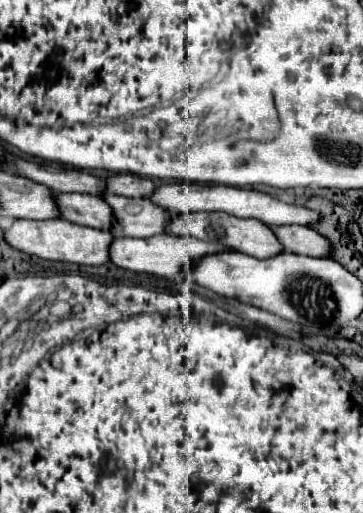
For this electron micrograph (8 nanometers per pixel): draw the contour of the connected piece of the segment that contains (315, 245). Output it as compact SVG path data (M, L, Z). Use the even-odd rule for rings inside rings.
M272 225L272 231L276 239L280 239L286 251L292 251L298 255L314 255L314 257L328 257L330 255L328 251L332 251L328 239L310 227Z

